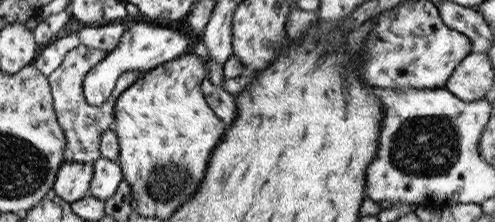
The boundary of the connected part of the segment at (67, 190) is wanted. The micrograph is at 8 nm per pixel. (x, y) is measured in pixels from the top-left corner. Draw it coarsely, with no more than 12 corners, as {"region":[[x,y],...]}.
{"region":[[68,162],[59,169],[55,194],[67,202],[89,195],[94,167]]}

